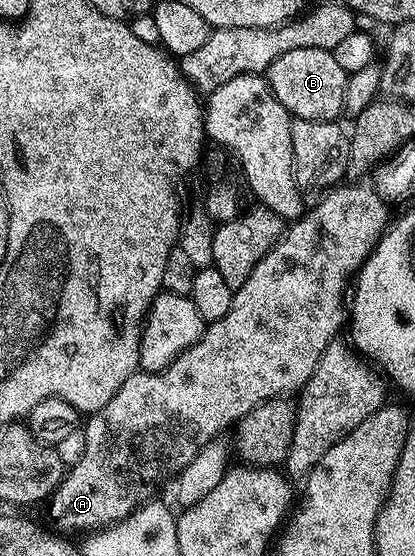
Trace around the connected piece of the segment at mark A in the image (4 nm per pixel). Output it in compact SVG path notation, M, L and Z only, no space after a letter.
M364 181L348 182L337 185L331 191L319 196L313 202L316 204L313 207L311 204L304 214L285 230L284 234L280 236L280 240L270 249L270 253L266 253L266 257L262 257L262 261L258 261L258 265L254 265L254 273L250 273L250 277L246 277L246 285L233 290L230 313L226 317L207 324L204 335L200 340L186 348L166 369L161 371L137 370L135 375L126 377L122 389L118 389L118 393L114 393L114 397L110 397L110 401L106 401L106 405L102 410L87 416L82 427L82 435L84 431L84 448L80 451L80 460L73 467L71 464L67 468L64 479L56 486L56 490L52 492L46 503L48 515L52 518L53 525L57 527L55 528L57 532L88 531L84 533L97 533L107 527L115 527L123 523L133 511L157 498L156 487L162 486L167 479L168 482L175 480L180 471L186 469L186 465L190 465L190 461L194 461L194 457L198 457L198 453L205 445L217 442L221 438L220 434L227 427L228 430L235 428L236 424L240 422L240 418L243 415L249 415L259 403L264 403L268 399L291 396L291 391L292 394L299 392L305 381L314 373L322 353L339 336L336 334L339 333L340 326L343 323L345 326L346 292L349 290L350 280L360 270L361 264L368 259L369 253L376 247L377 240L384 234L390 223L390 218L388 219L389 204L379 197L372 185L367 182L364 184Z

